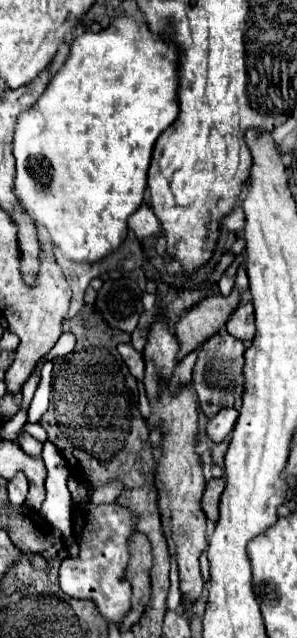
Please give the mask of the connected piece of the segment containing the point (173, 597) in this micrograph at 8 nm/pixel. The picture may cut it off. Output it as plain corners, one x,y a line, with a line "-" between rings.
171,558
171,588
167,594
167,610
179,610
181,592
179,592
179,578
177,578
177,562

